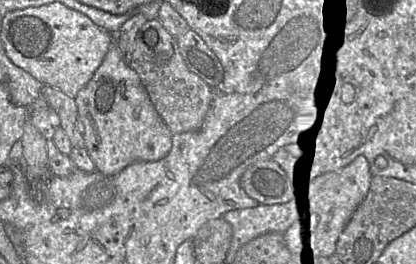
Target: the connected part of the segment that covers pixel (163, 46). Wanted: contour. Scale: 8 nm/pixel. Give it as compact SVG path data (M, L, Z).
M157 19L147 20L138 31L130 67L136 71L149 97L172 134L199 130L210 109L213 88L185 64L176 37Z

